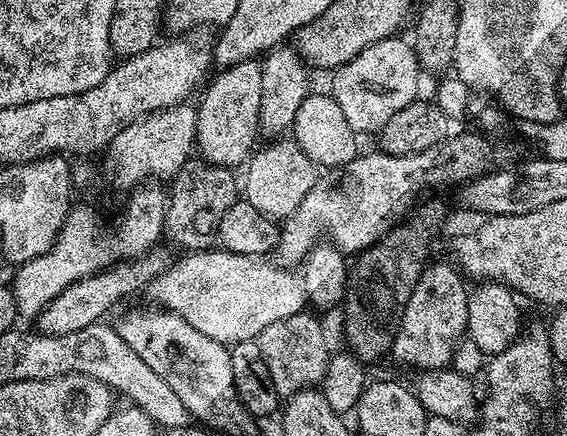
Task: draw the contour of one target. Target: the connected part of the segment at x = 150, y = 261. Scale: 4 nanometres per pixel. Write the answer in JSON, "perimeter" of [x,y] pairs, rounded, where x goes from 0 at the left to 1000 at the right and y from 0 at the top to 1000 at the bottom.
{"perimeter":[[[273,567],[238,589],[235,596],[217,594],[196,606],[180,619],[178,626],[164,626],[155,640],[141,640],[127,649],[127,658],[113,658],[85,704],[78,704],[67,716],[63,729],[65,761],[85,773],[104,773],[106,768],[127,768],[127,759],[141,759],[141,750],[171,745],[182,734],[180,727],[206,690],[215,690],[220,681],[229,681],[236,670],[256,665],[275,631],[282,631],[303,606],[303,587],[287,567]]]}

